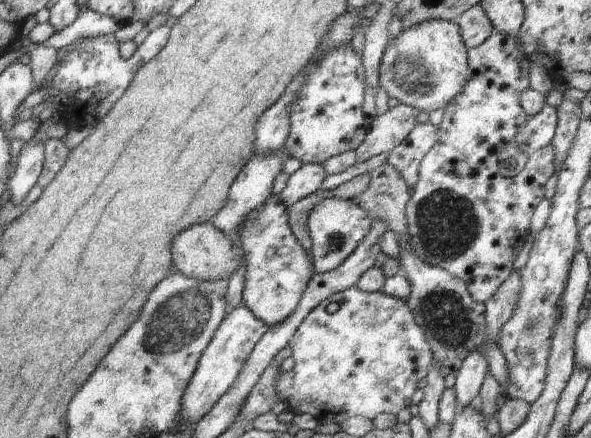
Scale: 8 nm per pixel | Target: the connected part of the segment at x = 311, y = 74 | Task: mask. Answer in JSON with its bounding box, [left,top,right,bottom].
[285,44,371,164]

